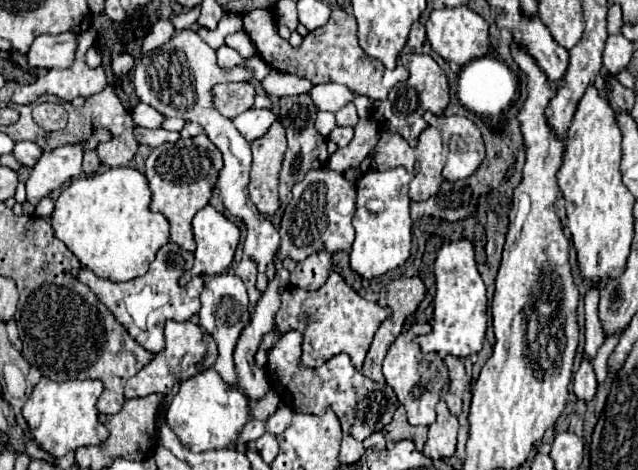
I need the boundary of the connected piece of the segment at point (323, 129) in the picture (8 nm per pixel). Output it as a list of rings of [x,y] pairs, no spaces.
[[[319,112],[317,120],[315,120],[315,128],[317,132],[321,132],[321,136],[329,136],[331,130],[335,128],[335,114],[333,112]]]

